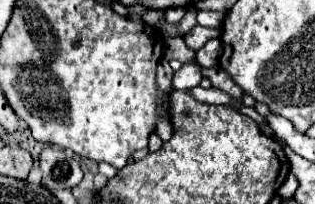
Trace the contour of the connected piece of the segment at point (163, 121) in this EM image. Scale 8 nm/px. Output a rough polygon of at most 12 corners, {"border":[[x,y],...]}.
{"border":[[163,113],[157,119],[157,135],[167,141],[171,121]]}

